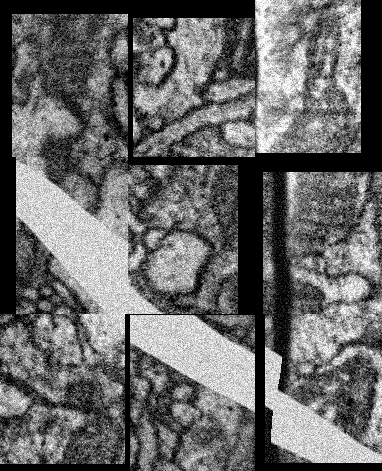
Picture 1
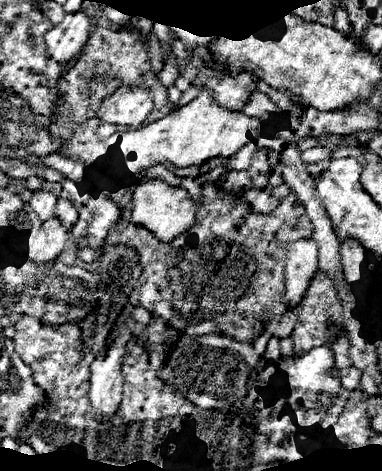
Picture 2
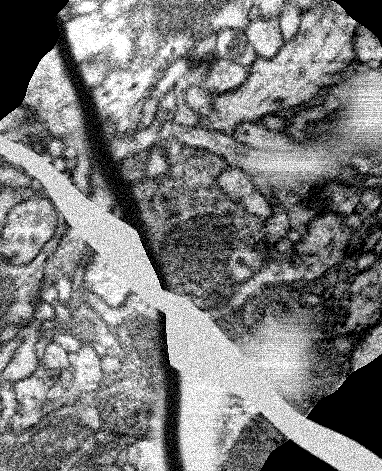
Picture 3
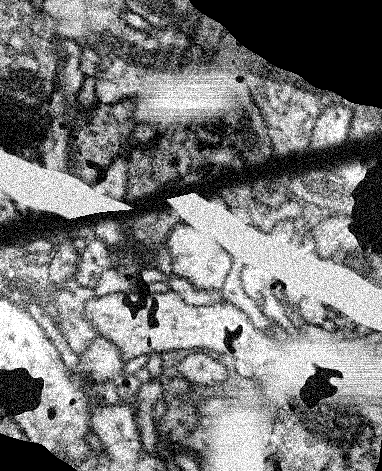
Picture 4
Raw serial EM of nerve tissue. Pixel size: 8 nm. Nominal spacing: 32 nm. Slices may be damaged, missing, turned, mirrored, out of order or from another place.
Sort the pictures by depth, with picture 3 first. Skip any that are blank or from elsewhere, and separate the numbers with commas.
3, 1, 2, 4

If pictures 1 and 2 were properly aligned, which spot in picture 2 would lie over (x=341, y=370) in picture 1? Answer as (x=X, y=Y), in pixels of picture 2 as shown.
(x=6, y=362)

